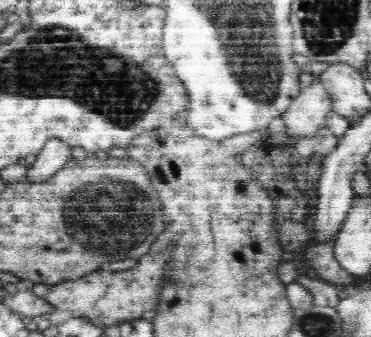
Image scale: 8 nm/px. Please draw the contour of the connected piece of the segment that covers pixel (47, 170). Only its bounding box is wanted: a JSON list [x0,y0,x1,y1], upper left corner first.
[25,137,72,182]

